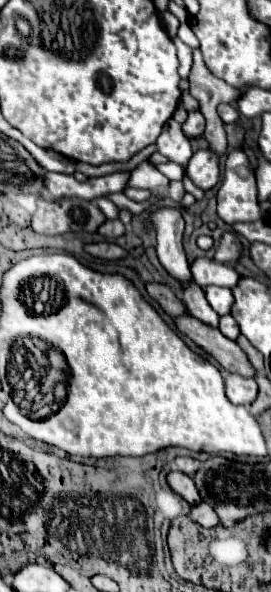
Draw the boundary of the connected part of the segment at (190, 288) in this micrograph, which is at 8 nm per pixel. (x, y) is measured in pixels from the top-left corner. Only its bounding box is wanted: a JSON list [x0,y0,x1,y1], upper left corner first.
[182,281,220,327]

